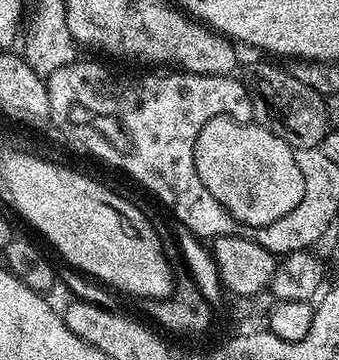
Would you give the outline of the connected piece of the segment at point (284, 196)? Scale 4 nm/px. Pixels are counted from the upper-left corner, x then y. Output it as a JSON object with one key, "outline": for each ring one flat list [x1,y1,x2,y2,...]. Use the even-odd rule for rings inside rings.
{"outline":[[224,115,210,119,196,136,195,168,206,190,244,225,264,227,285,217,305,194,295,149,258,122]]}

